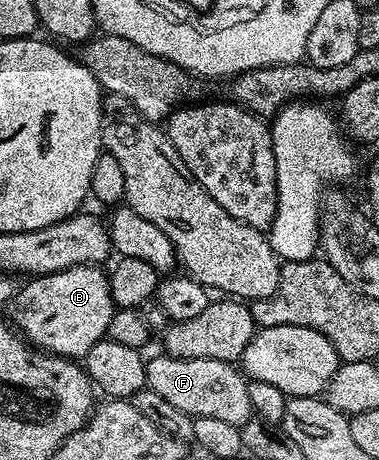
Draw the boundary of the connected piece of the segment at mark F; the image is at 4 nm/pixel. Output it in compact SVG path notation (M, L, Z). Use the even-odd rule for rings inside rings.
M165 354L150 356L146 361L146 387L156 390L176 410L184 410L192 418L220 418L231 426L241 428L254 416L252 401L248 398L248 380L231 361L212 358L172 358Z

